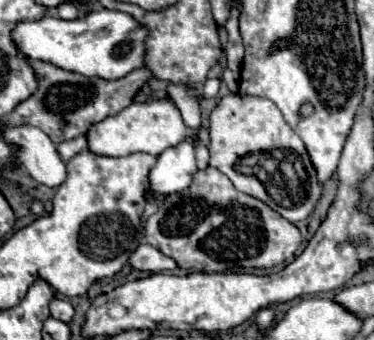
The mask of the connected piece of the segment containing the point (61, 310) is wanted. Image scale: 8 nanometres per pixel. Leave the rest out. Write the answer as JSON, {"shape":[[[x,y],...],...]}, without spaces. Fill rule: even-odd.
{"shape":[[[54,297],[54,299],[50,301],[50,313],[52,313],[54,319],[60,319],[60,321],[64,321],[64,323],[70,323],[70,319],[72,319],[72,315],[74,315],[74,309],[72,309],[72,305],[70,305],[66,299]]]}

